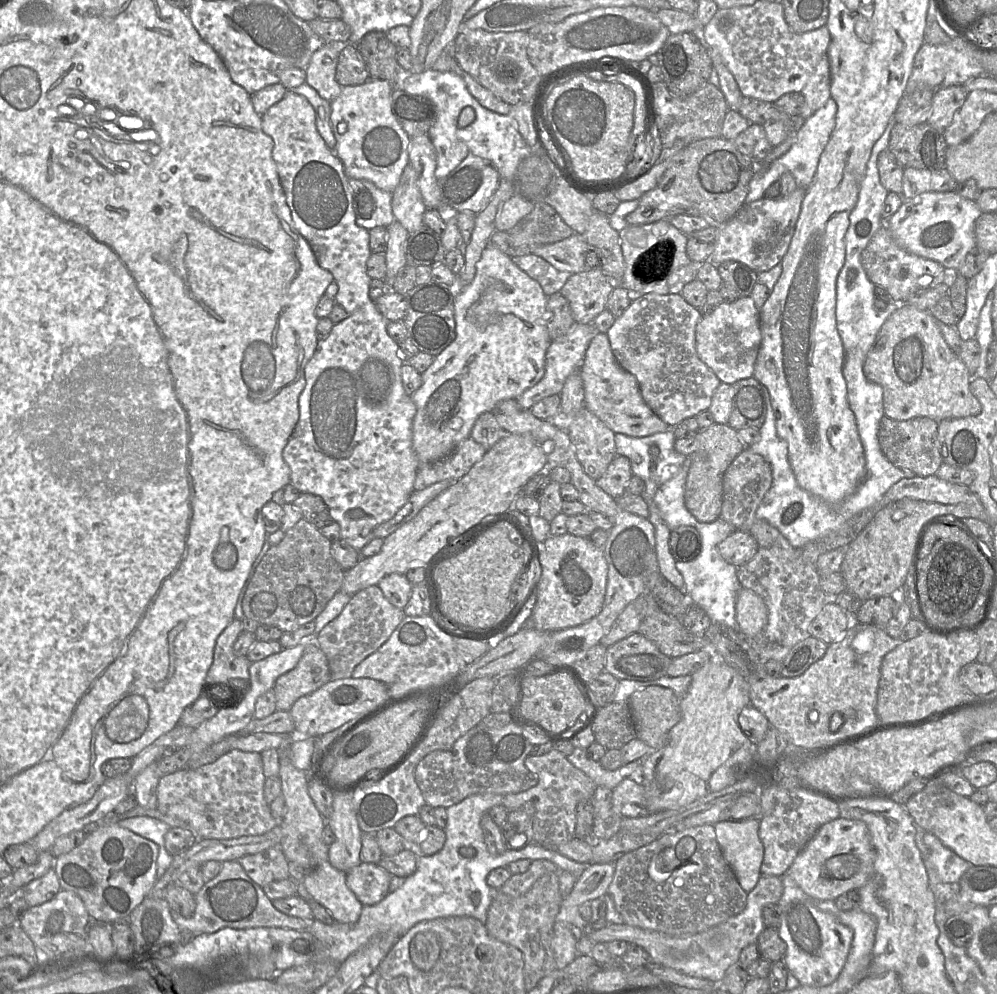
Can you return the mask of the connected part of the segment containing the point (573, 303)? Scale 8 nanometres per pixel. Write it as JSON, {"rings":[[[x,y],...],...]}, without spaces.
{"rings":[[[588,268],[572,274],[560,293],[568,300],[575,322],[590,324],[606,309],[614,288],[614,281],[601,268]]]}

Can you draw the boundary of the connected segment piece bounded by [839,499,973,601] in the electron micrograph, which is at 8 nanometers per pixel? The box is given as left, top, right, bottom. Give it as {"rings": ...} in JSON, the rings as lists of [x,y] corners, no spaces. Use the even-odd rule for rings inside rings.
{"rings":[[[914,499],[895,501],[876,512],[872,520],[845,548],[839,572],[846,583],[846,591],[862,601],[881,596],[897,596],[910,568],[915,574],[917,550],[926,525],[943,515],[973,518],[965,505],[941,504]]]}

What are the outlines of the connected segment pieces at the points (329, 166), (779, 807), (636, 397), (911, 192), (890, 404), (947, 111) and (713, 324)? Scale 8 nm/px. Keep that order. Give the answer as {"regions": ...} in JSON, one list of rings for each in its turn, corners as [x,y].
{"regions":[[[[291,90],[284,97],[271,106],[262,115],[262,130],[269,135],[274,143],[272,158],[276,163],[280,183],[283,188],[287,205],[289,206],[293,225],[297,232],[307,240],[311,246],[318,264],[328,270],[337,283],[338,292],[334,302],[340,304],[346,312],[346,317],[333,325],[330,334],[324,340],[318,341],[316,350],[307,362],[304,375],[306,384],[298,398],[299,417],[294,430],[283,449],[283,459],[290,467],[290,483],[301,493],[307,492],[320,496],[329,508],[332,519],[340,525],[341,538],[354,547],[361,550],[374,537],[374,529],[391,519],[397,511],[408,501],[414,491],[414,482],[419,460],[413,448],[413,420],[416,415],[416,405],[412,398],[406,394],[401,375],[401,366],[406,361],[400,353],[399,344],[387,333],[386,326],[389,322],[378,310],[375,302],[369,296],[371,278],[366,271],[366,263],[372,254],[369,247],[369,231],[356,223],[353,208],[353,198],[344,167],[340,159],[329,149],[316,127],[316,113],[308,100]]],[[[796,775],[794,784],[796,787],[782,787],[776,783],[760,791],[762,812],[758,835],[764,848],[761,875],[784,875],[817,830],[823,824],[840,817],[836,800],[805,787]]],[[[598,333],[591,340],[580,374],[585,390],[585,407],[614,433],[639,438],[670,430],[645,403],[635,376],[618,364],[606,333]]],[[[904,168],[902,197],[911,199],[925,192],[955,191],[957,180],[946,168],[938,170]]],[[[903,303],[886,319],[866,355],[863,371],[867,380],[883,389],[884,415],[897,421],[928,417],[936,421],[978,415],[981,404],[970,391],[971,376],[967,367],[949,347],[938,327],[937,319],[927,311]]],[[[963,85],[936,90],[927,123],[943,132],[951,124],[955,112],[963,105],[967,95],[968,92]]],[[[751,296],[734,302],[723,301],[713,311],[703,314],[696,326],[696,351],[699,358],[722,383],[733,383],[754,375],[754,365],[761,344],[760,310]]]]}

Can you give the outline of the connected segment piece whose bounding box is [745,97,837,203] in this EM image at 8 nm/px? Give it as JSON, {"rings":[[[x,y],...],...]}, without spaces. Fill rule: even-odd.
{"rings":[[[831,97],[823,107],[804,120],[798,131],[791,130],[787,139],[781,143],[793,142],[791,148],[784,155],[773,161],[769,166],[756,164],[756,173],[750,181],[750,190],[745,203],[751,203],[764,198],[769,186],[775,181],[780,180],[781,176],[786,172],[790,172],[794,176],[798,188],[808,189],[814,181],[820,157],[833,132],[836,113],[837,103]]]}

